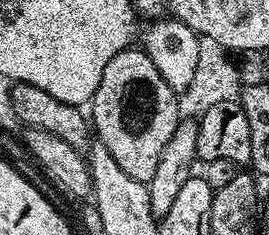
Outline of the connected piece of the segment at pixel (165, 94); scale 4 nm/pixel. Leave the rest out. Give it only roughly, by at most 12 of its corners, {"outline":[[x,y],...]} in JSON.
{"outline":[[139,46],[89,102],[98,143],[129,178],[153,178],[179,96]]}

